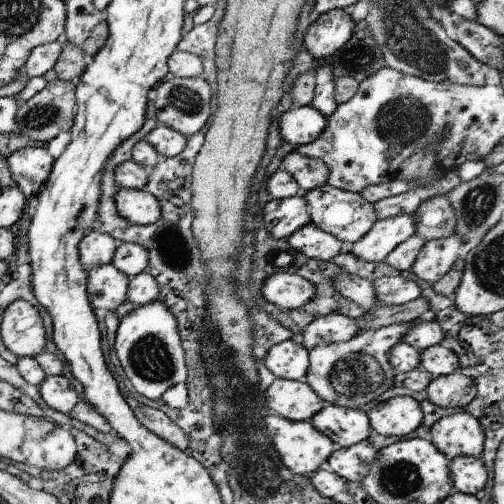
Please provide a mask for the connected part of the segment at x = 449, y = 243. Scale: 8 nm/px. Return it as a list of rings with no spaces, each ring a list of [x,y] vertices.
[[[456,234],[441,239],[430,239],[419,250],[410,272],[423,285],[432,285],[440,280],[453,264],[464,256],[469,246]]]

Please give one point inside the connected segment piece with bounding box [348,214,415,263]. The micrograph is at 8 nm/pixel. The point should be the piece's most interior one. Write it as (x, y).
(380, 240)

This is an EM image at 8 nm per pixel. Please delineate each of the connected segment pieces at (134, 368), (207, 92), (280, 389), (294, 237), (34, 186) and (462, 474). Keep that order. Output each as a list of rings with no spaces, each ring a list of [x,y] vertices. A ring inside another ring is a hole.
[[[160,298],[134,307],[120,319],[114,350],[136,392],[150,400],[160,398],[170,386],[187,379],[185,350],[182,348],[178,321]]]
[[[202,76],[192,78],[174,77],[159,84],[155,107],[157,108],[157,120],[170,127],[172,130],[183,134],[184,137],[192,137],[198,130],[204,128],[212,114],[212,88],[204,82]]]
[[[278,377],[265,390],[265,406],[293,421],[310,420],[326,405],[304,380]]]
[[[312,222],[293,232],[287,241],[294,251],[317,261],[332,261],[342,248],[339,238],[320,230]]]
[[[46,146],[17,150],[7,158],[10,180],[27,199],[38,196],[52,172],[53,161]]]
[[[459,456],[449,460],[454,491],[475,495],[489,482],[484,461],[479,457]]]

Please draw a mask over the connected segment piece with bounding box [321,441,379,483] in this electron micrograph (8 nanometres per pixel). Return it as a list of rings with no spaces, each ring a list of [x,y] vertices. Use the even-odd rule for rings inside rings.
[[[364,441],[349,447],[338,447],[326,462],[321,464],[321,468],[336,473],[347,482],[360,483],[378,453],[375,447]]]

